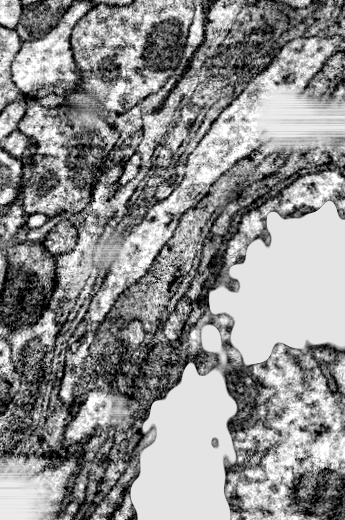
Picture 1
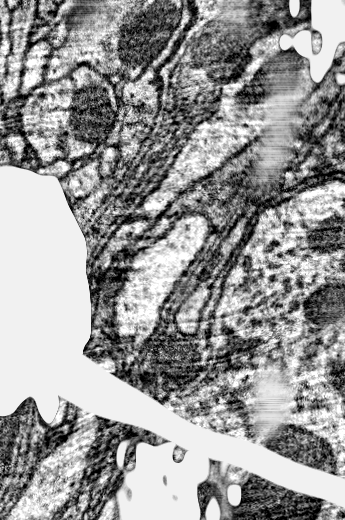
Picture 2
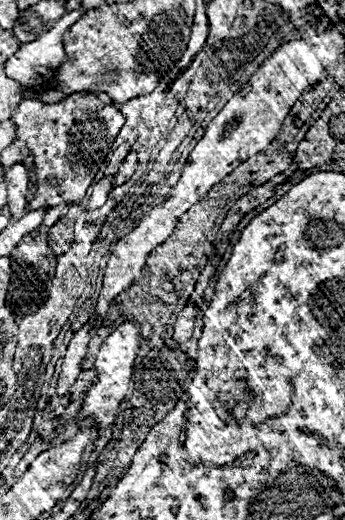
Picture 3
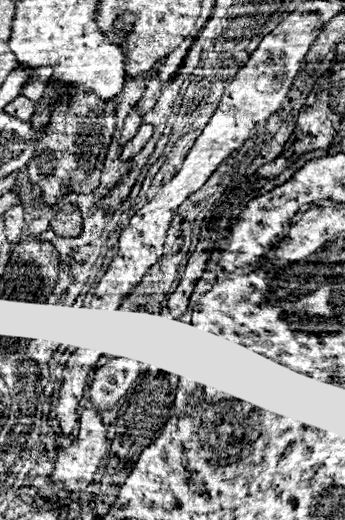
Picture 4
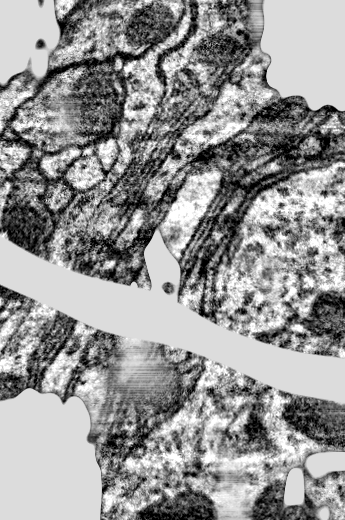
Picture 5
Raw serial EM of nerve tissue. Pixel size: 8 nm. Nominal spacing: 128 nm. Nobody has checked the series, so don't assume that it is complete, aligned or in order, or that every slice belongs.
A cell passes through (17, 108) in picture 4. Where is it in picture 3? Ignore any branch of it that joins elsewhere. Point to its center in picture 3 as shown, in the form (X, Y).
(18, 151)

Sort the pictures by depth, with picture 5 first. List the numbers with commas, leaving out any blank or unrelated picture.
5, 2, 3, 1, 4

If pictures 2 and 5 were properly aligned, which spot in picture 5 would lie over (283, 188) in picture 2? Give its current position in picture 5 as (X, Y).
(280, 169)

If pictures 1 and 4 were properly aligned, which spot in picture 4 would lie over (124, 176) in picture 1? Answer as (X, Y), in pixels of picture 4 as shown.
(126, 154)

